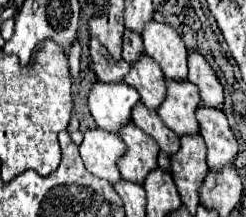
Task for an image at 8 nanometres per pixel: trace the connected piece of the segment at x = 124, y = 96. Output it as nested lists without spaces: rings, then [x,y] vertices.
[[[95,81],[91,91],[89,91],[89,111],[95,119],[95,123],[107,131],[117,131],[121,129],[123,123],[131,121],[131,109],[135,107],[135,103],[139,101],[139,93],[129,87],[127,83],[119,81],[119,83],[103,83],[103,81]]]

